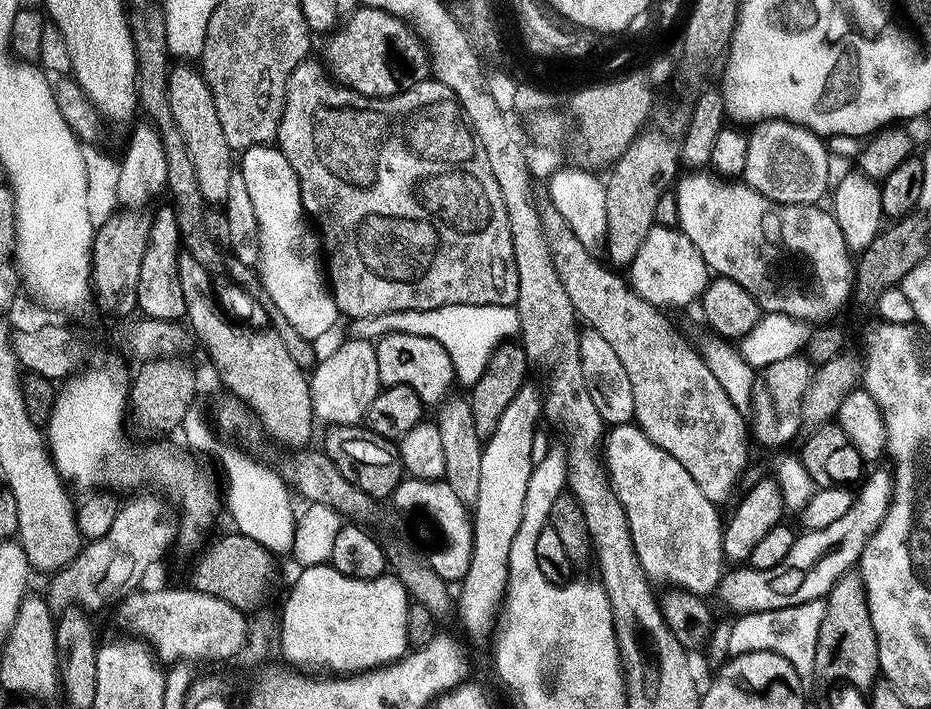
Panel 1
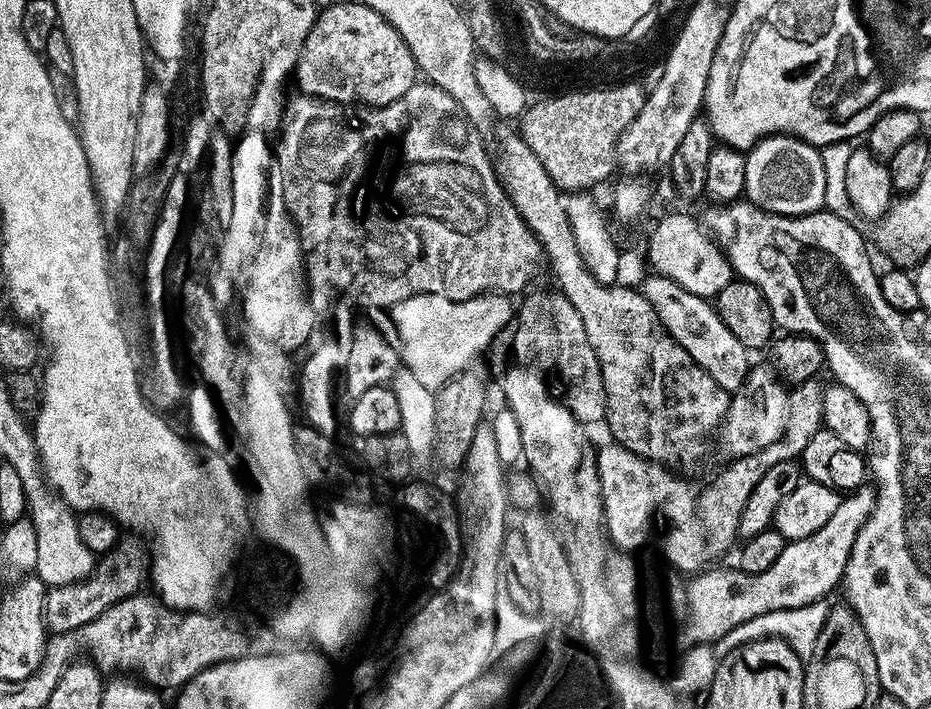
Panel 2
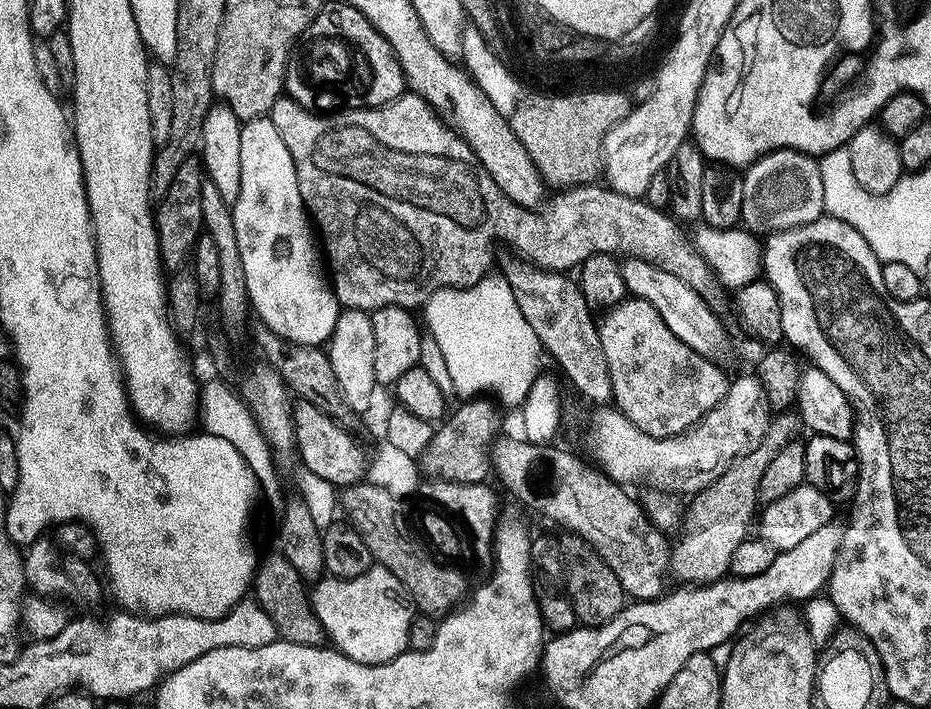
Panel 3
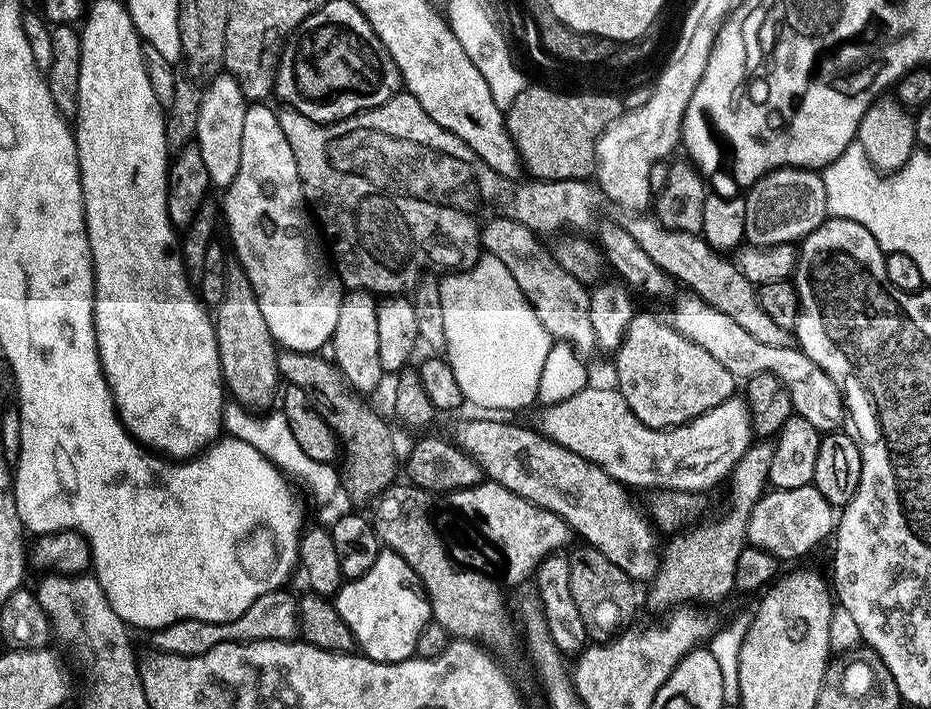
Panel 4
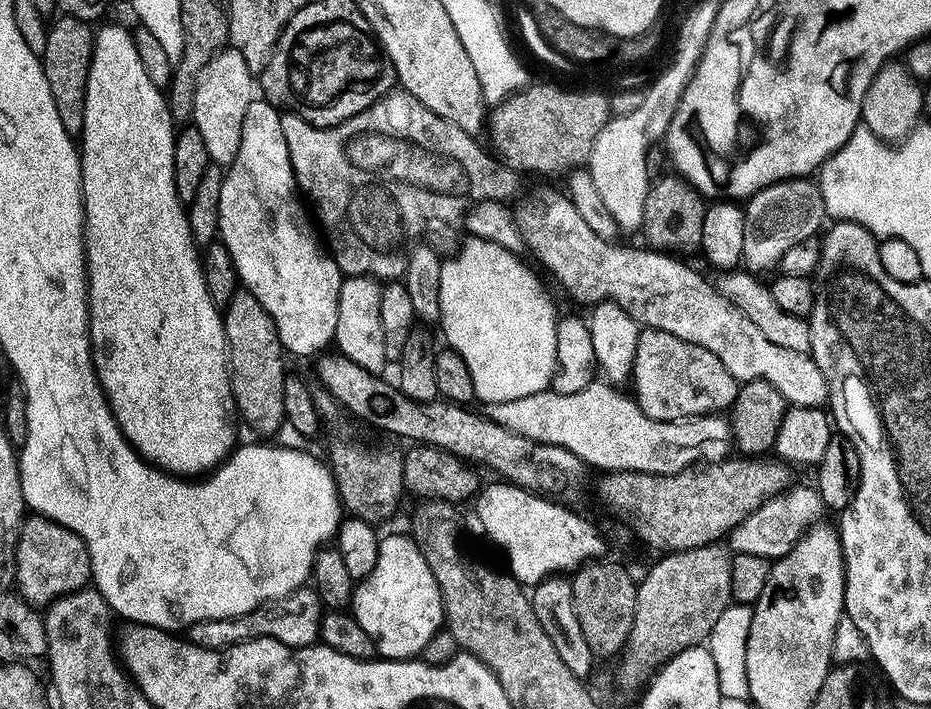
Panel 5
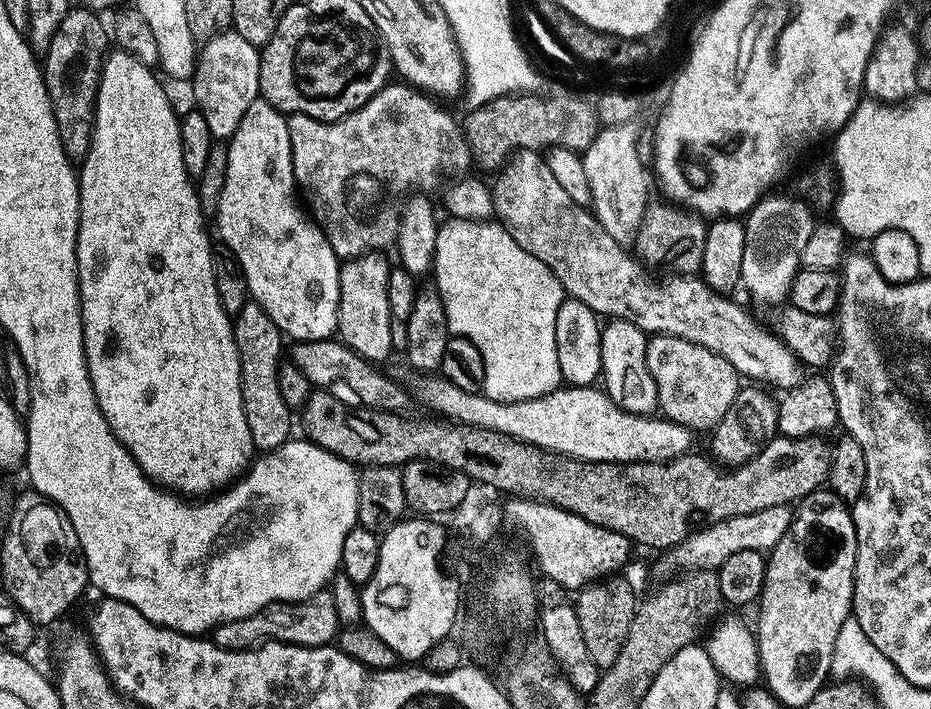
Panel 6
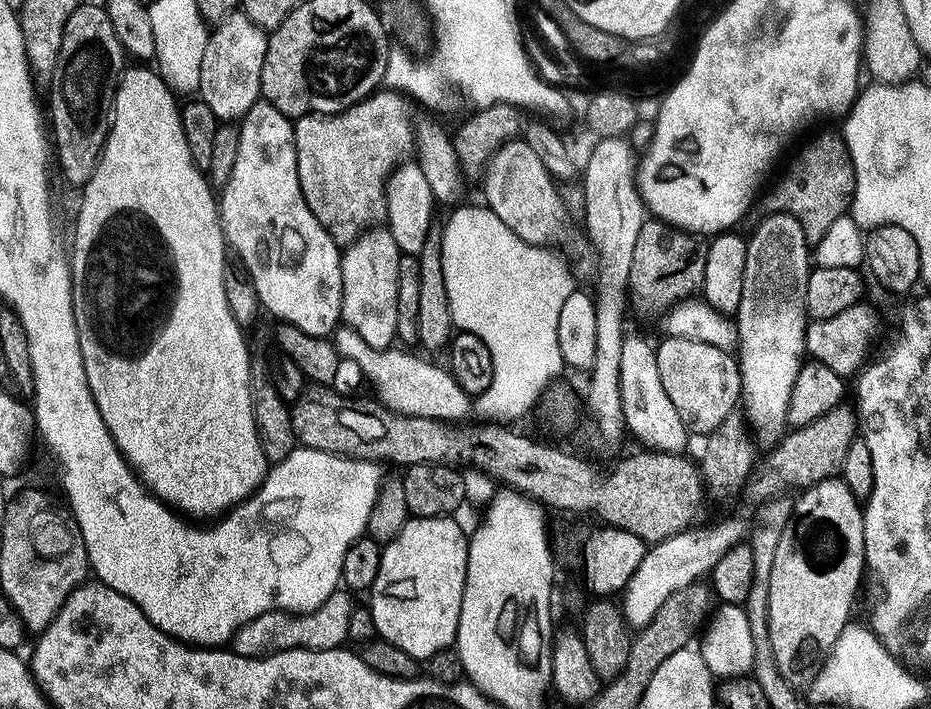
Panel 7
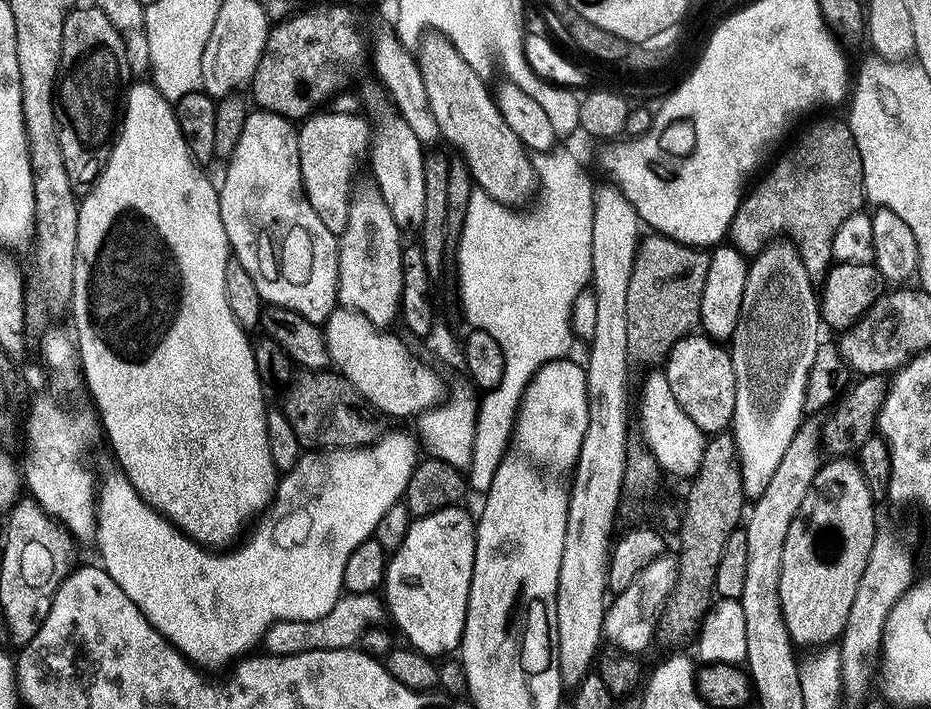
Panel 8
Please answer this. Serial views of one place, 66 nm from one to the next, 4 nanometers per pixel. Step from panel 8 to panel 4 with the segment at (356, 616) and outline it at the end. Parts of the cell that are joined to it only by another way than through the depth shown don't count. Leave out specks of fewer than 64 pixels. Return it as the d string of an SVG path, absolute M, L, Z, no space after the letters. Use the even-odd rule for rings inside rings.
M277 589L260 595L246 613L226 623L208 623L200 619L184 619L172 623L153 633L153 644L159 651L180 653L183 656L196 656L205 653L216 645L232 640L244 643L247 640L286 640L291 641L298 632L299 621L296 613L295 597L290 597L288 591Z

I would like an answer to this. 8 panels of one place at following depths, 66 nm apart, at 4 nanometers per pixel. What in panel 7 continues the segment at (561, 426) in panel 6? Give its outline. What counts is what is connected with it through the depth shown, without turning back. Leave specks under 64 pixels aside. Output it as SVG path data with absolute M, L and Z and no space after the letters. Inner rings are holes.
M347 326L335 329L334 343L336 351L345 361L353 360L360 367L362 375L368 379L368 384L373 388L375 399L381 402L396 402L405 396L412 403L400 404L398 411L407 416L421 416L431 420L443 420L445 422L464 422L473 411L473 397L467 396L458 386L458 382L452 376L447 367L439 368L420 356L415 356L412 350L405 350L400 346L391 348L371 348L358 338L356 331Z

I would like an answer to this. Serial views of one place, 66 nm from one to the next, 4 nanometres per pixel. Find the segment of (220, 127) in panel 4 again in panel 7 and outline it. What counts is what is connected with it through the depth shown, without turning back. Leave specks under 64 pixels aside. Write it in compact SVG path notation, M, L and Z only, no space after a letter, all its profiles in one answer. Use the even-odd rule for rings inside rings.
M242 10L231 12L211 29L202 55L199 99L214 110L217 121L239 121L261 99L262 62L266 58L269 33Z

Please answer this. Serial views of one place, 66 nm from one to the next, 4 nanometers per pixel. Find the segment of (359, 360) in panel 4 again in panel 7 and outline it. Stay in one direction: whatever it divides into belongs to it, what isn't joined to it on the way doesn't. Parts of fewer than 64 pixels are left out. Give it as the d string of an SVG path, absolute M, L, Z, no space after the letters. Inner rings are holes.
M387 227L369 228L343 249L340 257L340 318L371 348L391 348L398 330L398 266L401 253Z

